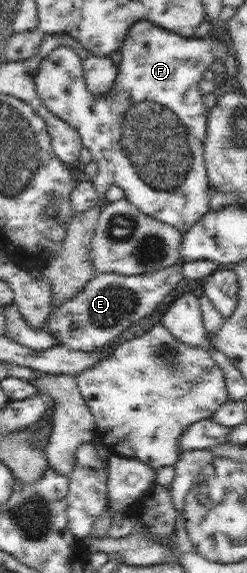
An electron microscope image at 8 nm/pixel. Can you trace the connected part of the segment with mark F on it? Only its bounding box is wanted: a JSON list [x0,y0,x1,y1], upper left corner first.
[34,20,230,233]

